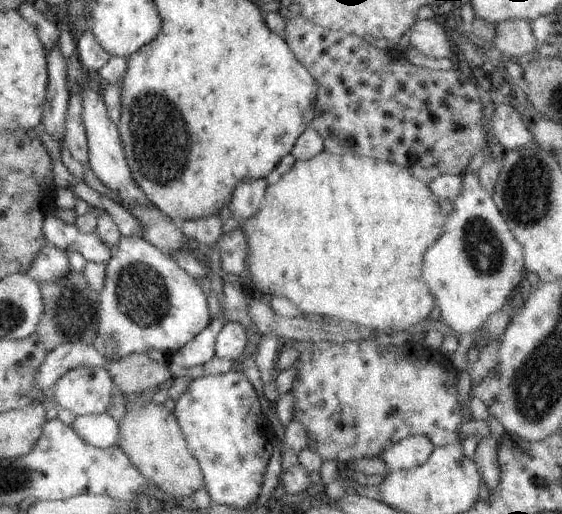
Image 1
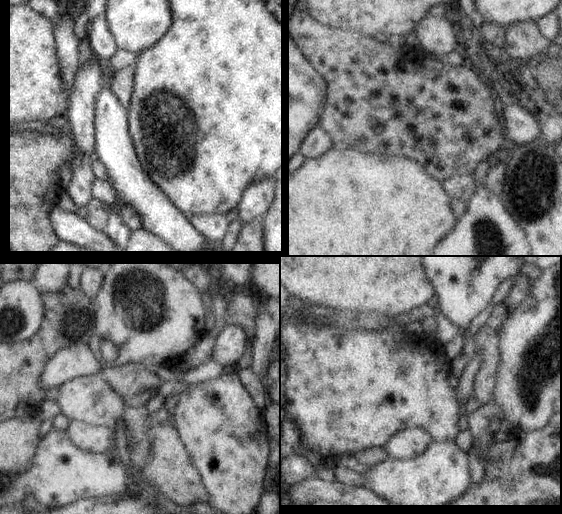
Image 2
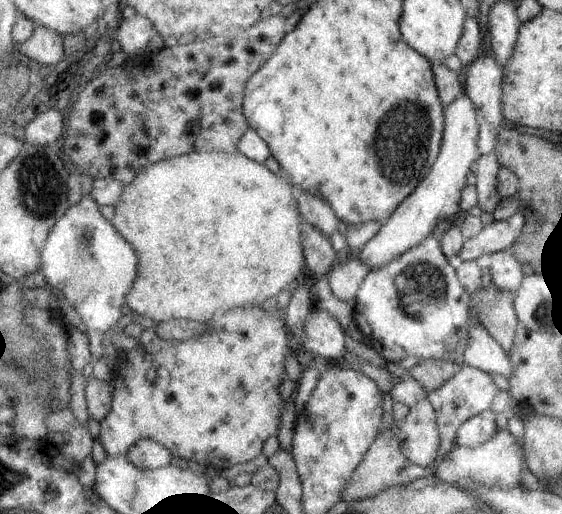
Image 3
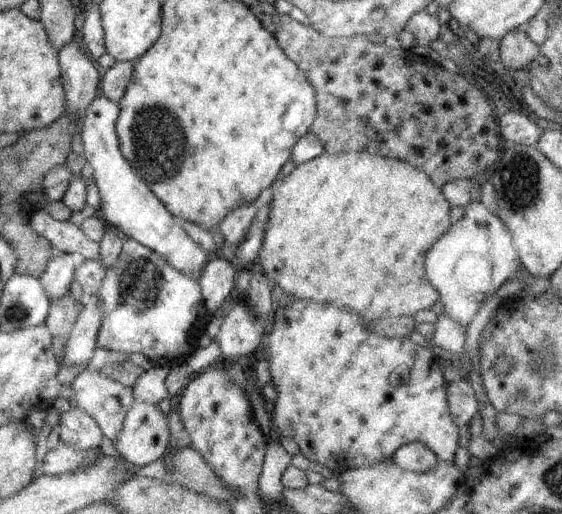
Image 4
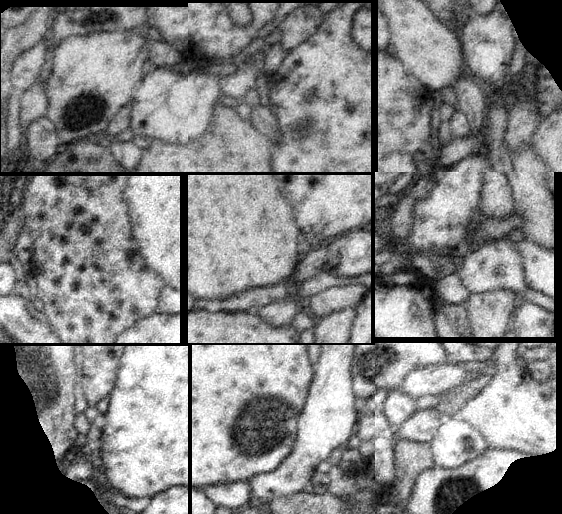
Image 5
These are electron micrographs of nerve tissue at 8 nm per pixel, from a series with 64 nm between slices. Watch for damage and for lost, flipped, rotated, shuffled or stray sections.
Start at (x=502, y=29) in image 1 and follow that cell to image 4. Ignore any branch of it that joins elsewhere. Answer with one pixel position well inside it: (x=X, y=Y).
(x=517, y=52)

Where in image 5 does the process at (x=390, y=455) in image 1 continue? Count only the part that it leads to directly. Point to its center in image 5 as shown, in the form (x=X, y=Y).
(x=366, y=30)

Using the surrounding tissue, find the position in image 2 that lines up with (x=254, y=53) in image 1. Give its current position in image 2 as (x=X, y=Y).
(x=264, y=46)

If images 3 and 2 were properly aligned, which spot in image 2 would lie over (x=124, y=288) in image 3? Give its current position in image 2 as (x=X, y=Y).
(x=435, y=278)

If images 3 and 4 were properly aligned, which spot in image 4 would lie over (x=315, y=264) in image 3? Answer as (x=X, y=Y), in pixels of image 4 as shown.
(x=246, y=264)

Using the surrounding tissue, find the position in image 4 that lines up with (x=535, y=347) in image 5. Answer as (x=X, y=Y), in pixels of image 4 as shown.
(x=59, y=421)

